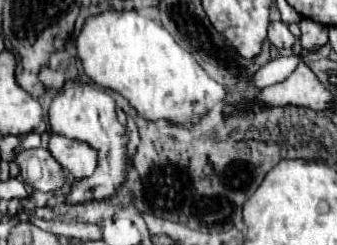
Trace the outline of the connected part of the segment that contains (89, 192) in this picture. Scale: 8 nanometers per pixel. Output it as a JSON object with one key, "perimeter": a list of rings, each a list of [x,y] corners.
{"perimeter":[[[66,81],[64,87],[58,91],[58,95],[50,103],[48,121],[54,133],[78,139],[86,145],[90,145],[98,153],[98,165],[90,177],[76,179],[70,187],[70,193],[66,195],[66,203],[78,205],[88,201],[106,201],[110,199],[124,183],[126,183],[126,155],[128,155],[128,135],[124,125],[116,117],[116,103],[114,99],[102,91],[94,89],[88,83],[82,81]]]}

